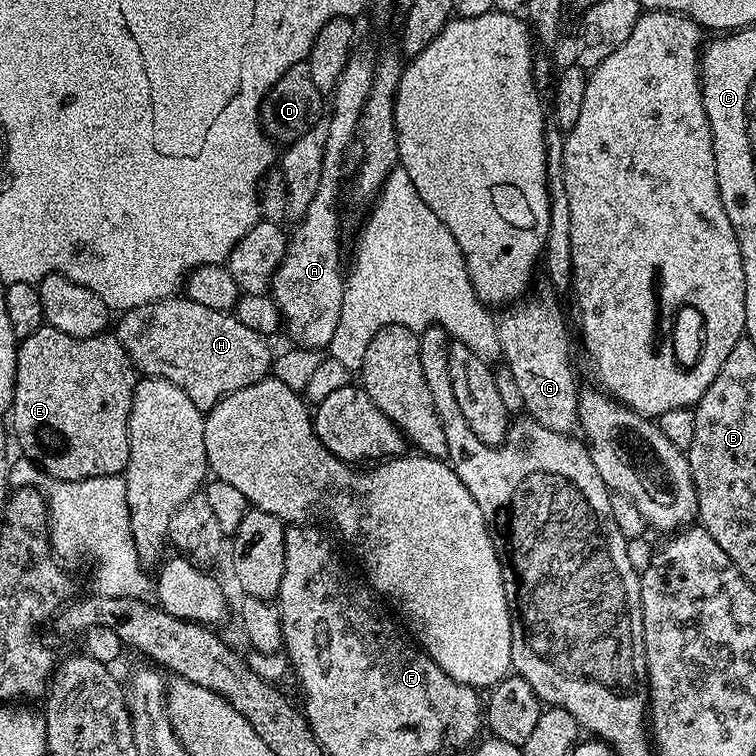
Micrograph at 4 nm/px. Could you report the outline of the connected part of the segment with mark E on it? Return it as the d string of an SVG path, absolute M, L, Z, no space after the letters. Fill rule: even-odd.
M42 326L18 344L11 435L20 443L21 453L53 480L119 477L128 465L128 419L137 379L132 360L114 334L74 338Z

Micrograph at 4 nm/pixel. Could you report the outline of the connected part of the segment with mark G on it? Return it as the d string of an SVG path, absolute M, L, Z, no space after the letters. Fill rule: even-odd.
M545 286L529 291L498 320L500 351L514 382L522 394L524 412L546 430L575 433L580 418L580 393L576 388L576 372L572 369L572 348L568 345L568 328L560 309L555 288Z

